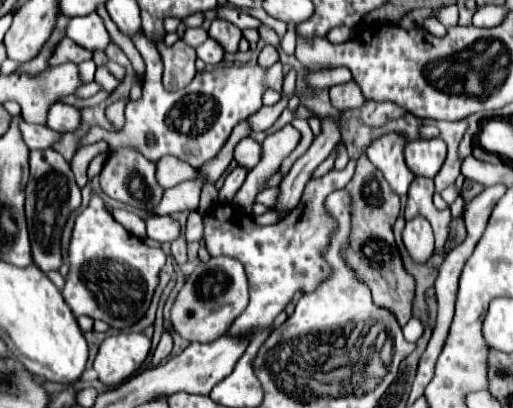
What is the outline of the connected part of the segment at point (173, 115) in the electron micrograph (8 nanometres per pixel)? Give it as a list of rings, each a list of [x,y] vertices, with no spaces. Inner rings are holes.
[[[143,32],[133,38],[135,48],[143,56],[147,64],[147,74],[143,80],[143,96],[127,104],[125,110],[125,126],[121,132],[99,132],[97,126],[81,140],[81,146],[105,140],[109,146],[133,146],[139,150],[147,160],[157,162],[161,156],[171,154],[179,160],[189,162],[191,166],[199,168],[203,162],[215,158],[215,154],[227,142],[231,130],[245,120],[249,114],[255,114],[261,108],[261,98],[267,90],[281,90],[283,88],[283,72],[281,62],[273,64],[271,68],[261,66],[217,66],[211,72],[199,72],[193,82],[177,92],[167,92],[161,84],[163,62],[153,42],[145,40]],[[153,132],[157,138],[155,146],[147,146],[145,136]]]

